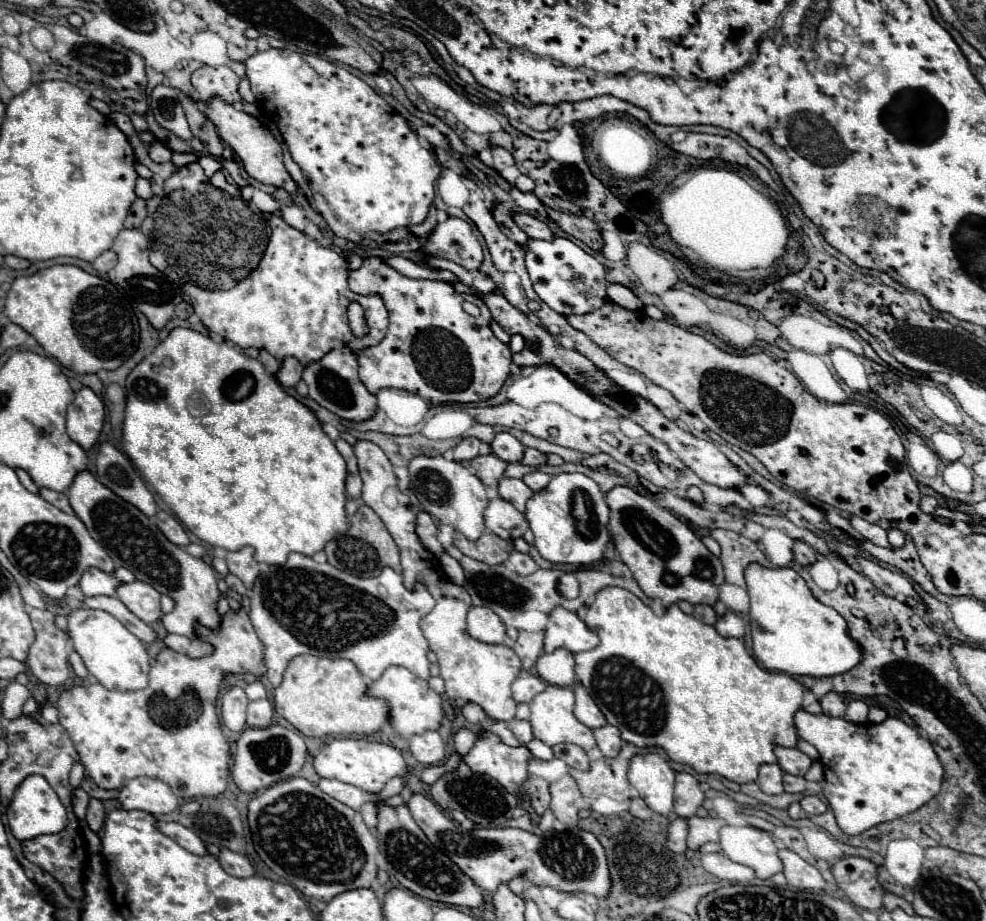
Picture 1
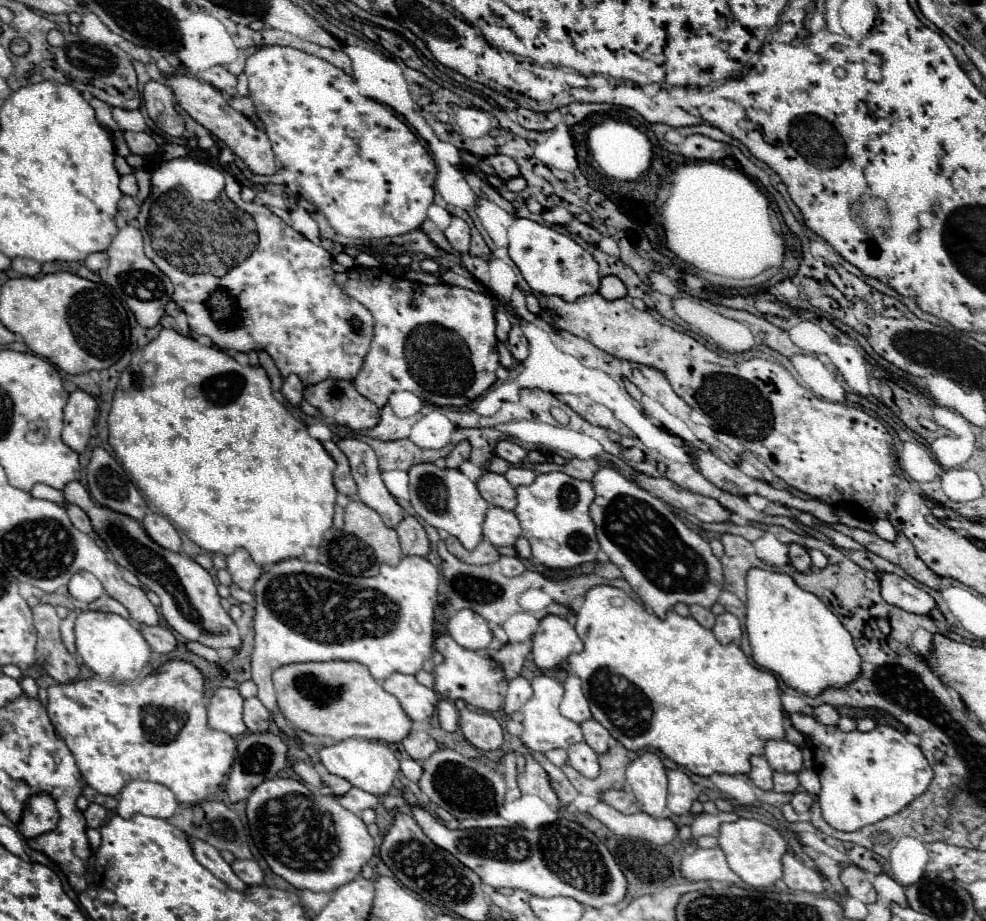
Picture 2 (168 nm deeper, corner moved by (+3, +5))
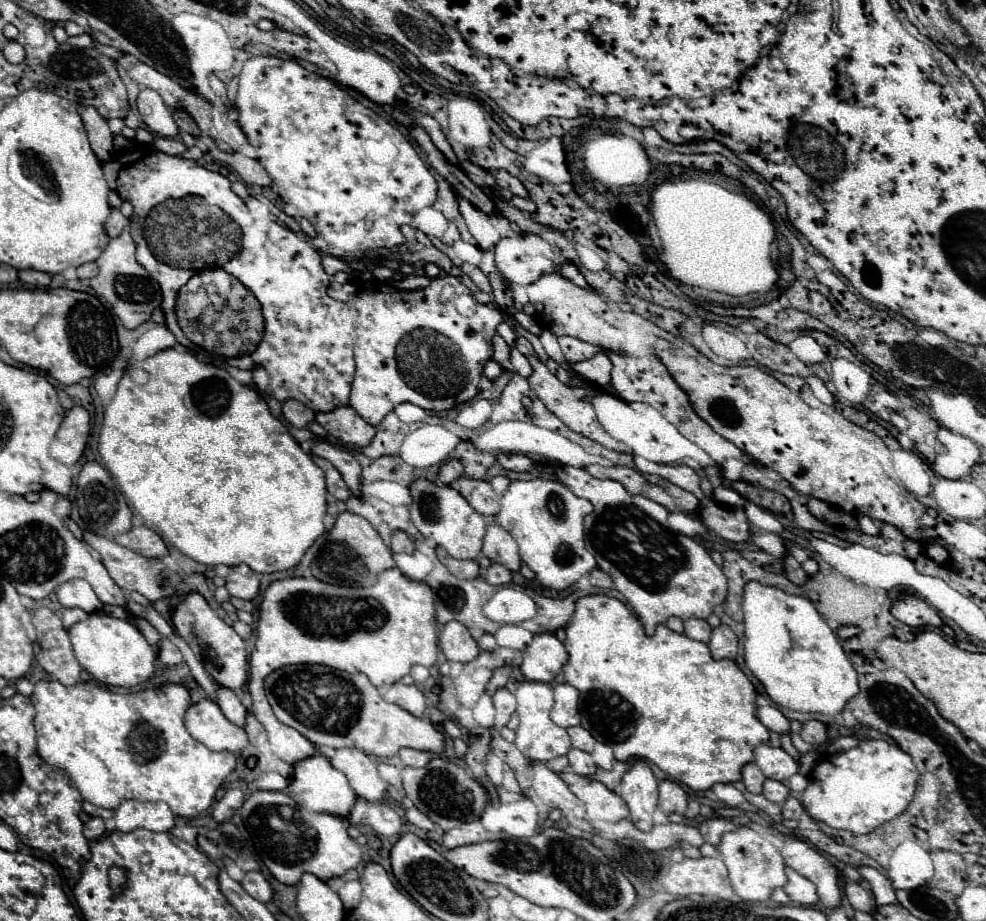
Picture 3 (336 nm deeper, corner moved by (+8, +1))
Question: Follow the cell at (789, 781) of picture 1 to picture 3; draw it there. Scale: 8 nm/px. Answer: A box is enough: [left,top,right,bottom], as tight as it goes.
[762,780,790,804]

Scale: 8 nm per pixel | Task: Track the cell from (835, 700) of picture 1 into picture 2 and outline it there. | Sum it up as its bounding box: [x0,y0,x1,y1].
[813,704,839,724]

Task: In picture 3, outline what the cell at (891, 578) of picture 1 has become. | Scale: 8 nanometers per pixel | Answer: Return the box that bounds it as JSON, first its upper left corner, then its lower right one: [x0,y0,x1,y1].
[892,594,942,626]

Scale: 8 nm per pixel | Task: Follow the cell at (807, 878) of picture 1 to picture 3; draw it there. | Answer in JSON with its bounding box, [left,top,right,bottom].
[784,868,818,904]

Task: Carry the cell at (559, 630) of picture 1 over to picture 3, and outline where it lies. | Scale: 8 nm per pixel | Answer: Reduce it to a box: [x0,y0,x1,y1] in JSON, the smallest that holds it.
[520,632,568,682]

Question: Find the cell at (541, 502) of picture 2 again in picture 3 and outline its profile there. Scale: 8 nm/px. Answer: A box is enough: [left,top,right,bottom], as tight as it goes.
[492,480,596,590]

